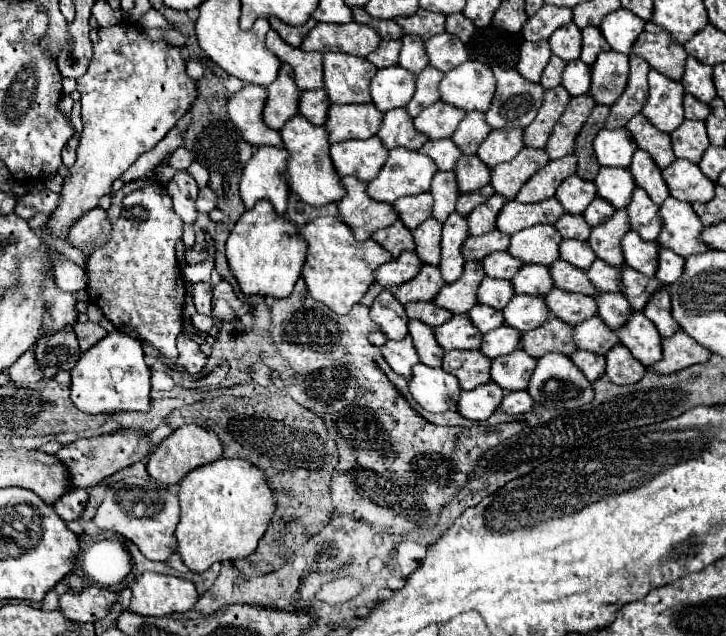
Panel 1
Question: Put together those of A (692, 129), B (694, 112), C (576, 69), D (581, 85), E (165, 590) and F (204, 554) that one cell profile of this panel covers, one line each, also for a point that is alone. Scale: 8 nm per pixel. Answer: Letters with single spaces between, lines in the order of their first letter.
A
B
C D
E
F

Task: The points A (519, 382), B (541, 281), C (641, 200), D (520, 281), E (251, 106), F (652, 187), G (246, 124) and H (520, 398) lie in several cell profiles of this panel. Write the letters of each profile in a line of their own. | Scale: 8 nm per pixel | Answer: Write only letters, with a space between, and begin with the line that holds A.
A
B D
C
E G
F
H

